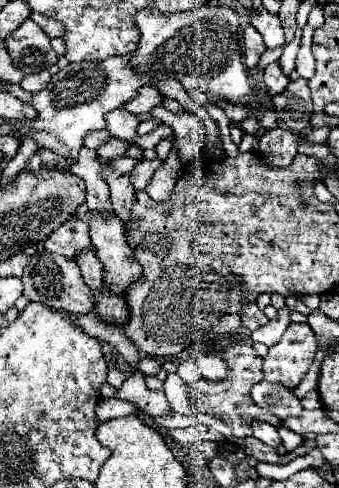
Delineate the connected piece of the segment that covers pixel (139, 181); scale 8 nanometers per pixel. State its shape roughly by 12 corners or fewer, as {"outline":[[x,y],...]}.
{"outline":[[159,159],[139,161],[129,173],[133,189],[145,189]]}

